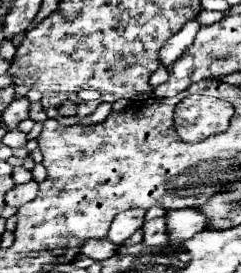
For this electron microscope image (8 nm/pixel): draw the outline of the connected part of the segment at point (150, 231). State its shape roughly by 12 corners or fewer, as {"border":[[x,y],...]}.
{"border":[[154,218],[142,226],[144,244],[158,246],[166,236],[166,218]]}

